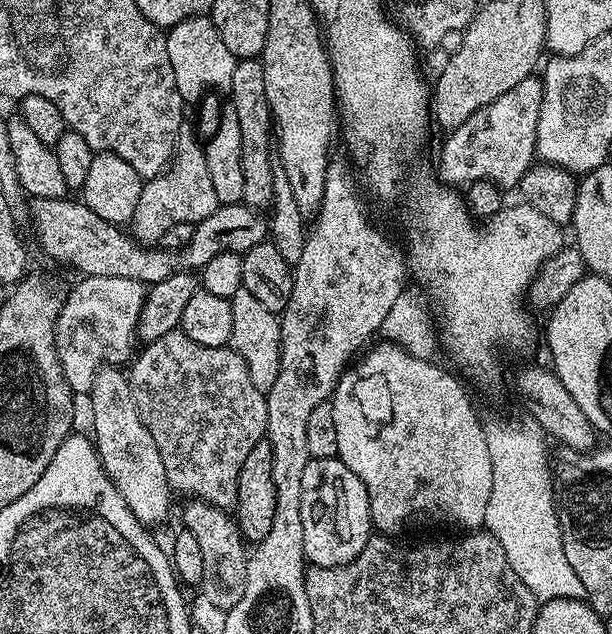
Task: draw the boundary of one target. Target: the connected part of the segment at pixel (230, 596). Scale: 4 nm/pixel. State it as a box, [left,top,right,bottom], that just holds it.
[182,499,248,609]

